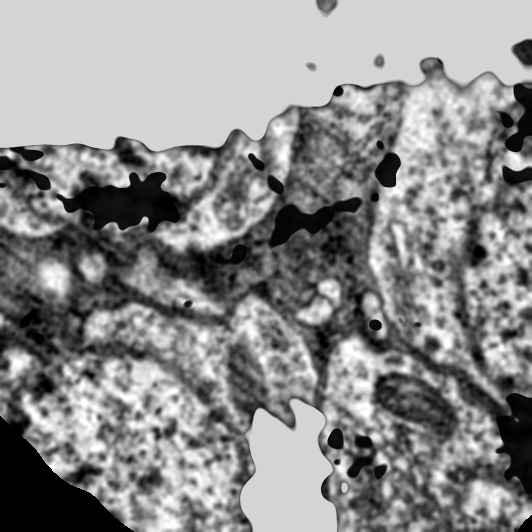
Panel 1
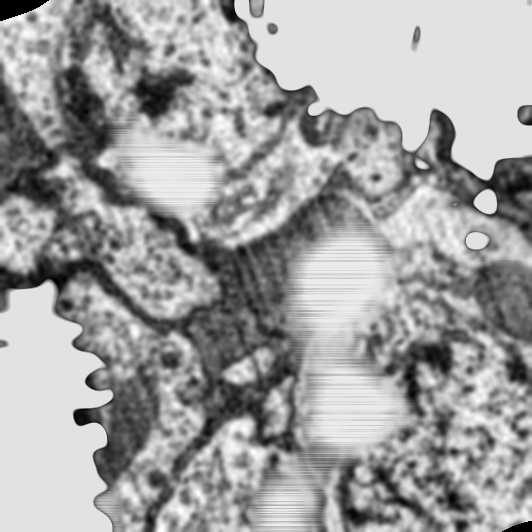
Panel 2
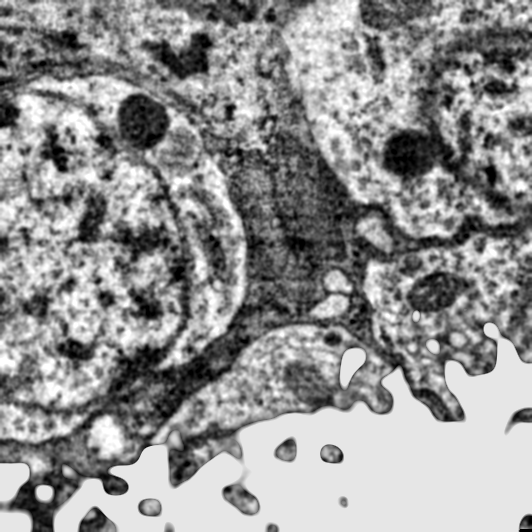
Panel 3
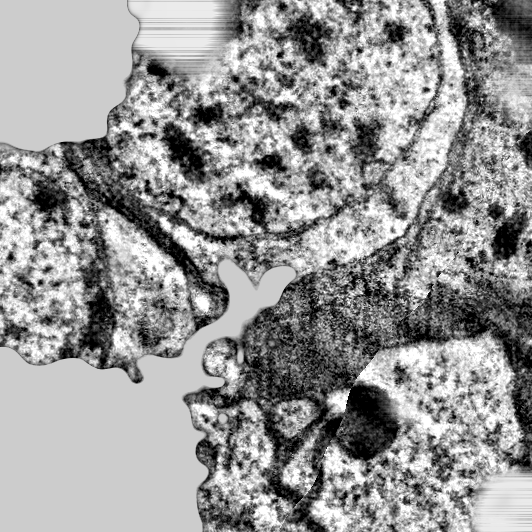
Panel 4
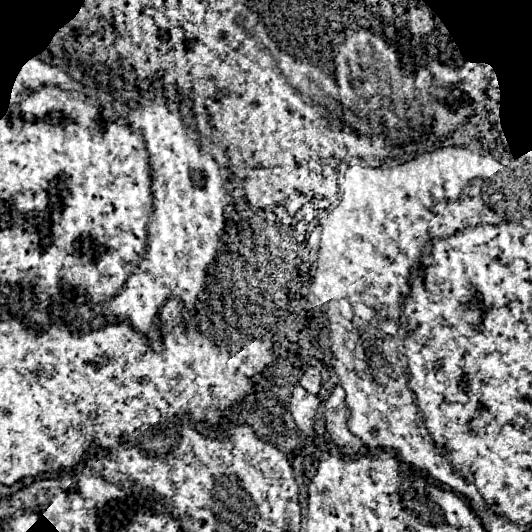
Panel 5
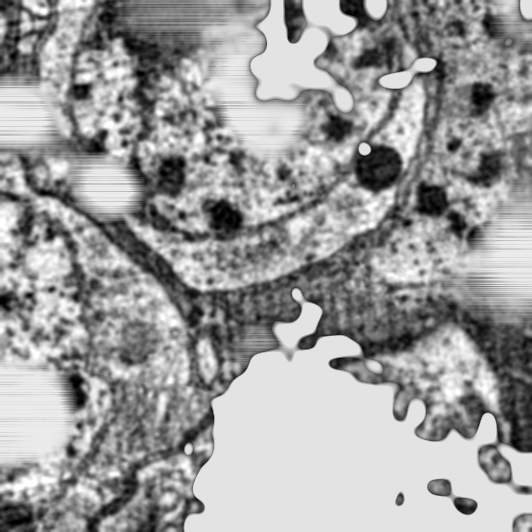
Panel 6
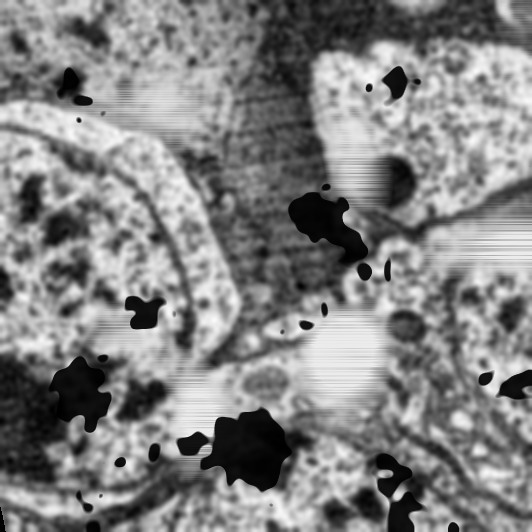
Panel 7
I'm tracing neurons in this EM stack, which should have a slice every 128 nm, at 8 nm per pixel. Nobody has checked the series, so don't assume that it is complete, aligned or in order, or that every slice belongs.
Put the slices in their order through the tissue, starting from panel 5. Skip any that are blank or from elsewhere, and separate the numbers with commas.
5, 2, 1, 3, 6, 4, 7

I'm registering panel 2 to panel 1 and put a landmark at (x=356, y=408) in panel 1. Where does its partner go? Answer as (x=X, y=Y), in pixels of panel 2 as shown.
(x=225, y=468)

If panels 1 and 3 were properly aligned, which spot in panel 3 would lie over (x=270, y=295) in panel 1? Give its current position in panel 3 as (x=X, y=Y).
(x=293, y=320)

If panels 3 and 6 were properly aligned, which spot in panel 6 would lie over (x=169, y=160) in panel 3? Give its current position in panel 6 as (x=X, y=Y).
(x=339, y=197)

